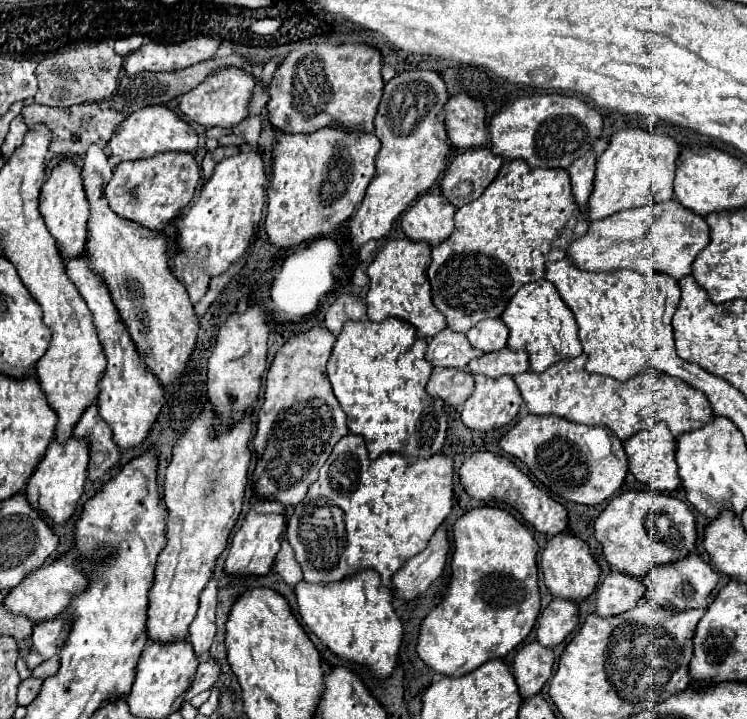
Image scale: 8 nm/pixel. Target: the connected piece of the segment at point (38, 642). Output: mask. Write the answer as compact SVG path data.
M57 618L53 622L43 622L33 628L33 636L31 636L33 650L39 652L45 660L57 654L57 642L59 642L65 622L67 622L65 618Z

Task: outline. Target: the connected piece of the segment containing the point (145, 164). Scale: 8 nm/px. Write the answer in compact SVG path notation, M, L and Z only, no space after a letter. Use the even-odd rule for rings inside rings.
M157 154L155 158L147 160L121 162L105 188L105 196L117 216L133 220L149 230L161 232L173 218L177 218L189 206L197 182L199 168L193 154Z

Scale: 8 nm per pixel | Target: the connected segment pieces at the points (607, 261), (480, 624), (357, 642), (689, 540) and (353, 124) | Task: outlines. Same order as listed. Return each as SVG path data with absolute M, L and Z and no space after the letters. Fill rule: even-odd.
M667 200L633 210L621 210L605 220L591 222L587 234L571 242L567 256L579 270L613 272L631 268L645 276L661 272L681 280L691 274L693 260L707 244L709 226L705 218L691 214L691 210L683 210L675 200Z
M491 506L475 508L455 522L453 536L455 552L451 562L453 580L450 580L449 596L423 620L417 638L417 652L421 660L435 672L457 678L477 670L481 664L493 658L505 658L509 652L513 652L533 630L541 610L541 598L537 588L535 560L539 544L529 528L517 522L507 510Z
M363 570L363 574L355 574L355 578L347 578L347 582L339 582L335 586L311 586L307 582L299 582L295 586L295 596L299 604L299 614L303 624L341 660L355 662L365 666L375 680L387 680L395 666L397 654L401 646L401 620L393 610L391 590L381 584L381 578L373 570Z
M631 490L615 496L609 506L599 514L595 520L595 538L603 546L603 556L611 568L619 570L621 574L629 574L633 578L647 576L655 566L671 564L687 554L695 552L697 530L695 530L695 516L691 514L689 506L669 494L649 492L649 490ZM665 514L669 518L669 532L659 534L651 532L649 518Z
M307 44L293 50L273 74L269 84L271 100L267 102L269 122L283 134L311 134L325 126L373 132L373 118L377 114L383 86L385 82L381 78L381 54L375 48L363 44Z

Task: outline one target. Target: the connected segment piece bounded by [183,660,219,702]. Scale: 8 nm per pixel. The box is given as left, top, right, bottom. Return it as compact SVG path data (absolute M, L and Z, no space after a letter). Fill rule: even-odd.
M207 660L207 662L199 664L199 668L197 668L197 676L195 676L191 688L185 692L183 700L189 702L195 694L199 694L199 692L203 692L203 690L209 690L209 688L217 682L217 676L219 676L219 672L217 672L217 662Z

